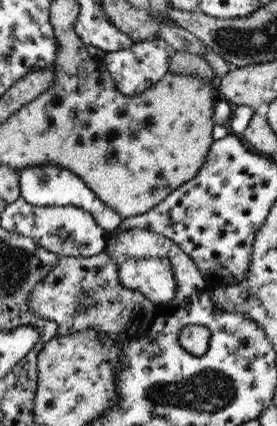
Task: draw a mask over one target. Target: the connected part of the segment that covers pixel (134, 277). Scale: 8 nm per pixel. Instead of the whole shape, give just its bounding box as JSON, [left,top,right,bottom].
[119,258,176,305]

